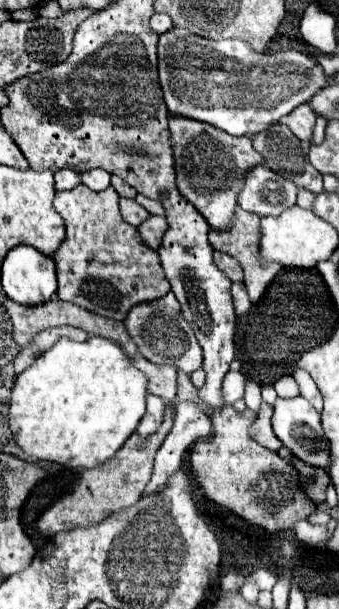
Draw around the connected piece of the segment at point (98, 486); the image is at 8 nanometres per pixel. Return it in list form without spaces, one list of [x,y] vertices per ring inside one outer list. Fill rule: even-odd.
[[[165,402],[165,420],[163,420],[163,424],[159,426],[159,430],[155,434],[151,434],[147,438],[141,438],[135,432],[121,446],[117,456],[109,458],[107,462],[103,462],[103,464],[95,466],[95,468],[83,470],[79,480],[73,486],[73,492],[69,492],[67,496],[59,498],[53,506],[49,506],[41,513],[39,520],[37,520],[37,530],[43,536],[55,536],[57,532],[63,532],[63,530],[87,528],[91,524],[99,524],[109,514],[133,506],[141,498],[141,494],[145,490],[145,484],[151,478],[155,452],[159,450],[159,446],[165,440],[165,436],[171,432],[173,408],[175,408],[173,402]]]

